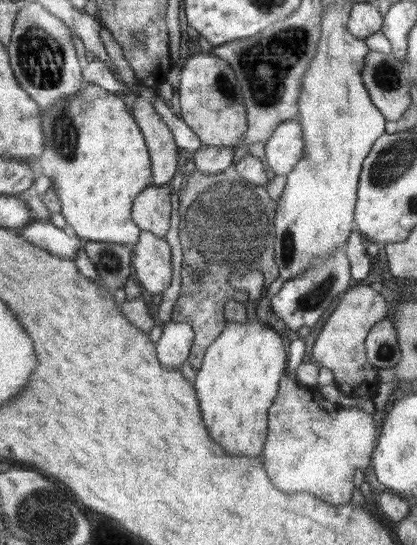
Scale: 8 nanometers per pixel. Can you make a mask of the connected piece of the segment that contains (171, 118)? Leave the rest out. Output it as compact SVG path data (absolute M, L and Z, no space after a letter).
M154 95L150 102L153 105L154 112L157 112L161 119L165 121L165 125L169 128L170 135L172 135L178 150L184 149L194 153L202 148L201 142L198 141L189 126L164 105L164 100L161 97Z

